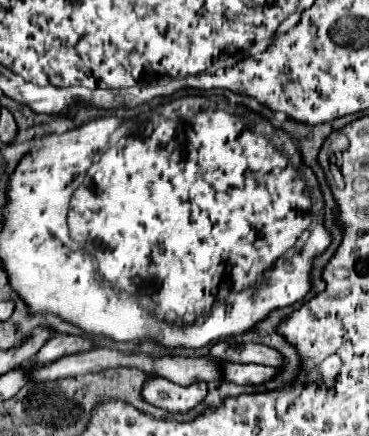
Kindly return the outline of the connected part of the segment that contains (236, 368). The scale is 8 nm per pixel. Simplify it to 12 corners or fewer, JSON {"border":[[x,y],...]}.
{"border":[[263,364],[225,366],[225,380],[235,384],[263,384],[279,368]]}

